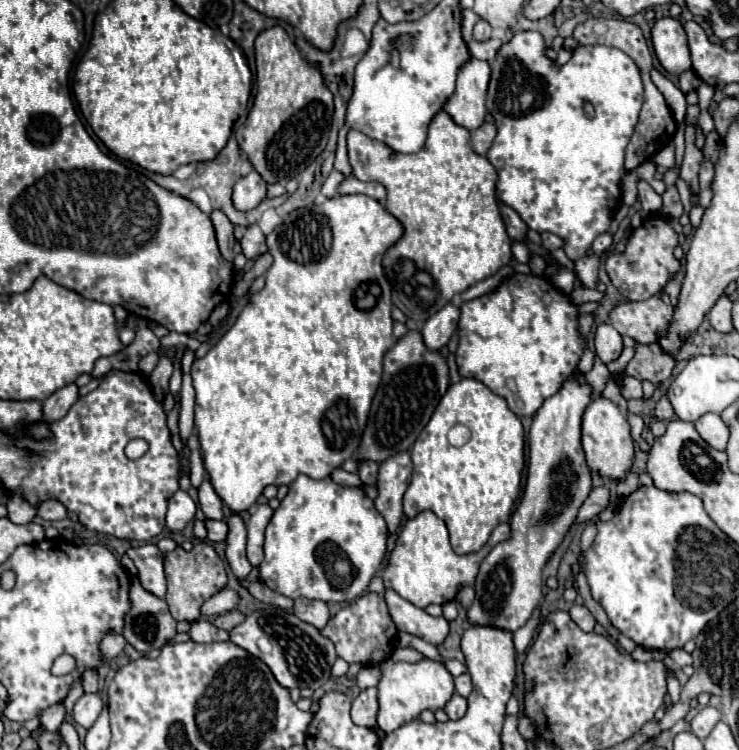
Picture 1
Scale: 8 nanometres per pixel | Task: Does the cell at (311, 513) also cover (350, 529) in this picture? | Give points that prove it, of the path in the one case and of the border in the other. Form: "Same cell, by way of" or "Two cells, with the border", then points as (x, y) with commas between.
Same cell, by way of (331, 521)

